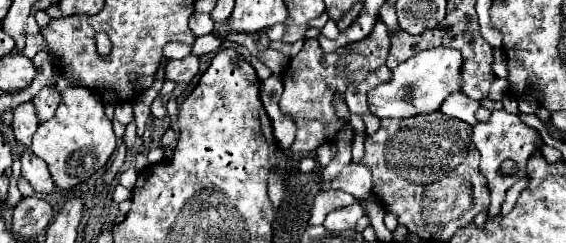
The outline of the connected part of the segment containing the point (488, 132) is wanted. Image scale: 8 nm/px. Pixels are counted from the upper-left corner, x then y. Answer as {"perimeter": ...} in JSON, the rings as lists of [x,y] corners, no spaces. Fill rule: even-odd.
{"perimeter":[[[505,109],[493,111],[491,117],[489,117],[489,121],[477,123],[477,125],[473,127],[473,143],[475,143],[475,147],[477,147],[479,153],[481,153],[479,171],[487,177],[487,183],[489,183],[489,189],[491,189],[491,207],[489,207],[487,213],[489,219],[493,219],[493,217],[499,215],[501,203],[505,201],[507,189],[509,189],[515,181],[519,181],[519,179],[523,179],[523,177],[527,175],[525,165],[527,165],[529,157],[535,155],[537,151],[541,151],[541,147],[537,145],[539,139],[541,139],[541,135],[539,135],[537,129],[527,127],[517,115],[507,113]],[[505,159],[515,159],[515,161],[517,161],[517,173],[511,175],[511,177],[501,177],[499,167],[501,167],[501,163],[503,163]]]}

